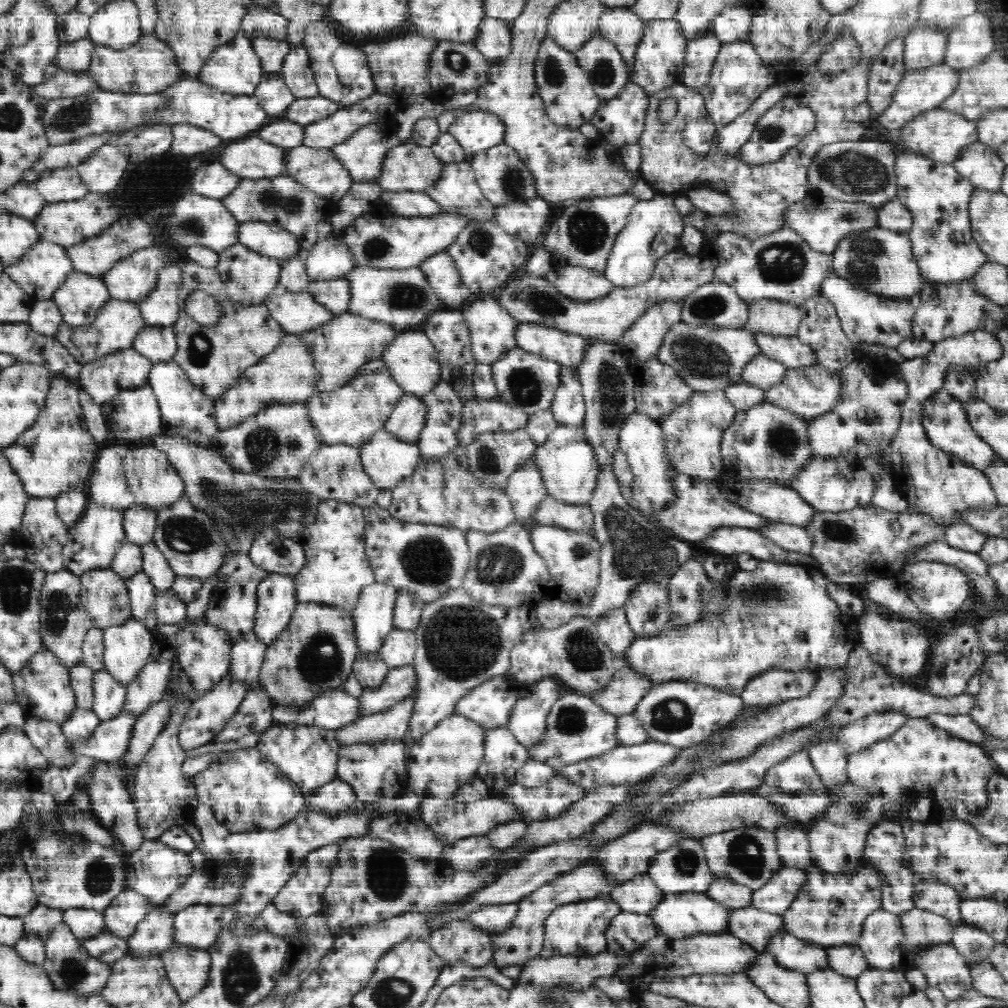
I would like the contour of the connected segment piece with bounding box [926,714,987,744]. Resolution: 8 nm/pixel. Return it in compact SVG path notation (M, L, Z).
M932 714L932 716L926 718L926 721L930 721L934 727L948 732L953 737L964 738L964 740L970 740L972 743L976 742L976 744L984 744L984 738L987 735L984 730L978 727L976 722L972 721L970 716Z

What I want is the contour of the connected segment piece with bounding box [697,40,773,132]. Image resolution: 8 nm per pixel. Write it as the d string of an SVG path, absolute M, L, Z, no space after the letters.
M748 40L723 43L717 55L716 63L710 74L708 84L697 91L702 95L707 112L716 123L716 132L722 130L725 124L736 120L744 114L759 94L762 94L773 83L773 75L764 66L754 45Z

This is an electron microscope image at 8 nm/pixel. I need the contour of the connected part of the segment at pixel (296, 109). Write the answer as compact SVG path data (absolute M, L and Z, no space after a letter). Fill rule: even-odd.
M320 95L312 98L296 98L288 106L286 118L306 126L314 124L314 122L318 122L322 118L328 118L330 114L334 114L336 110L341 108L343 108L342 104Z

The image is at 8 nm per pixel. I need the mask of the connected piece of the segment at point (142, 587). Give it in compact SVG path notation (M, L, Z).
M144 571L125 579L131 602L131 616L153 630L158 622L154 612L157 590Z

